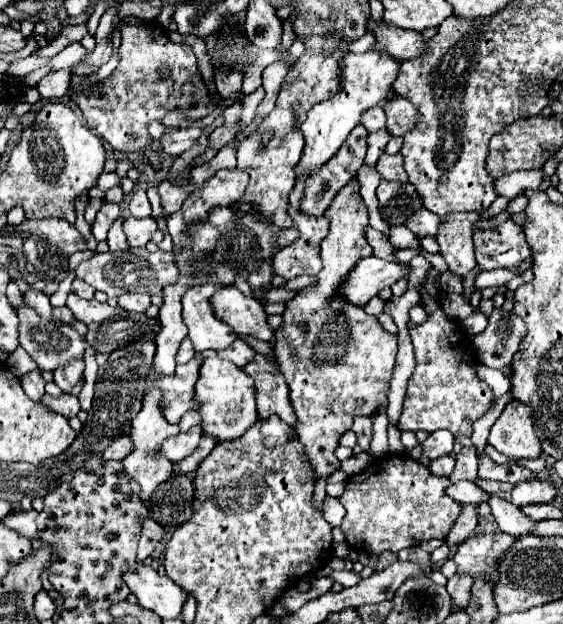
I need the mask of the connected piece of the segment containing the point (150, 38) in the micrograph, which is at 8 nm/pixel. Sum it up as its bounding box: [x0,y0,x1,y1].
[70,23,220,153]

